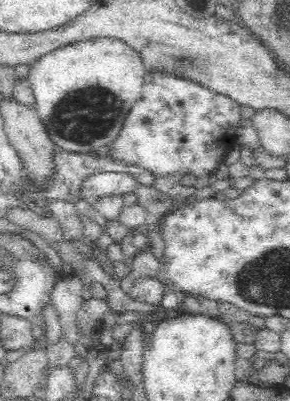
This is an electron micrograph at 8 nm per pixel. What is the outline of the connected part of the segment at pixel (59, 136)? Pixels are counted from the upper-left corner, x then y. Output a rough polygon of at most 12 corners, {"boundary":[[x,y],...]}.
{"boundary":[[109,36],[28,68],[40,122],[78,154],[117,139],[141,55]]}

